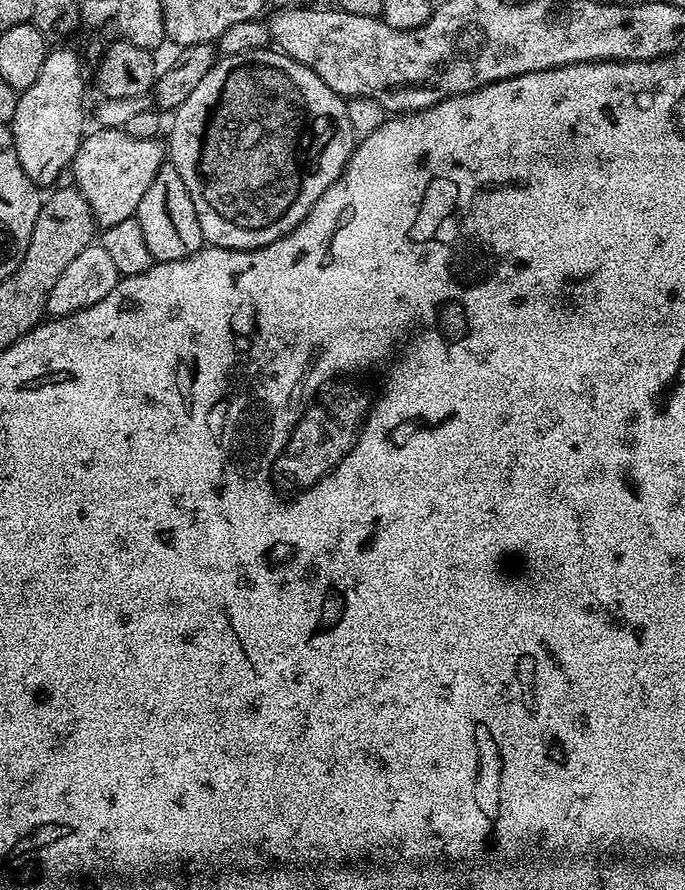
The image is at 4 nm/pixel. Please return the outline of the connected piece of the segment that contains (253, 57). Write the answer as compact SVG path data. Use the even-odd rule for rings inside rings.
M268 48L220 56L173 116L166 152L170 163L182 174L186 190L190 190L190 202L194 202L205 241L214 248L245 252L270 246L270 242L290 234L342 175L358 143L346 114L345 97L330 90L314 70Z

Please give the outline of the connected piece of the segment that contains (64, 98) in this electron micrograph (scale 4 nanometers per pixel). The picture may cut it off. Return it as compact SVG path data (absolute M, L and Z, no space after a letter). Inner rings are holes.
M56 46L49 51L46 62L42 62L42 74L38 74L38 78L34 82L34 86L30 86L27 90L20 93L20 101L18 102L18 110L14 110L14 118L11 122L12 137L14 138L14 146L18 154L18 160L22 162L22 170L26 170L26 174L38 186L45 186L44 184L55 185L60 175L65 175L66 169L71 165L72 159L76 157L76 152L80 149L80 142L86 135L86 127L84 128L84 76L80 73L82 69L82 56L79 51L71 52L70 49L64 48L68 46Z

